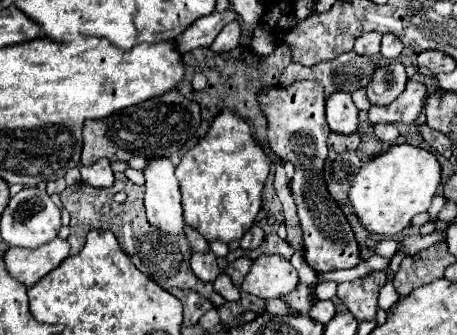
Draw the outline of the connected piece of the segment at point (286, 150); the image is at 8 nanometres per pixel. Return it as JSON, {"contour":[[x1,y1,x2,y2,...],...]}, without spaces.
{"contour":[[316,80,294,82,290,88,264,88,258,98,260,110,268,122,268,148,284,162,292,162,296,166,290,190,298,206,298,216,304,232,304,258,316,272,354,268,360,262,354,232,338,204,330,198,322,178,324,160,328,156,326,138,330,134,324,116,324,102,324,88]]}

